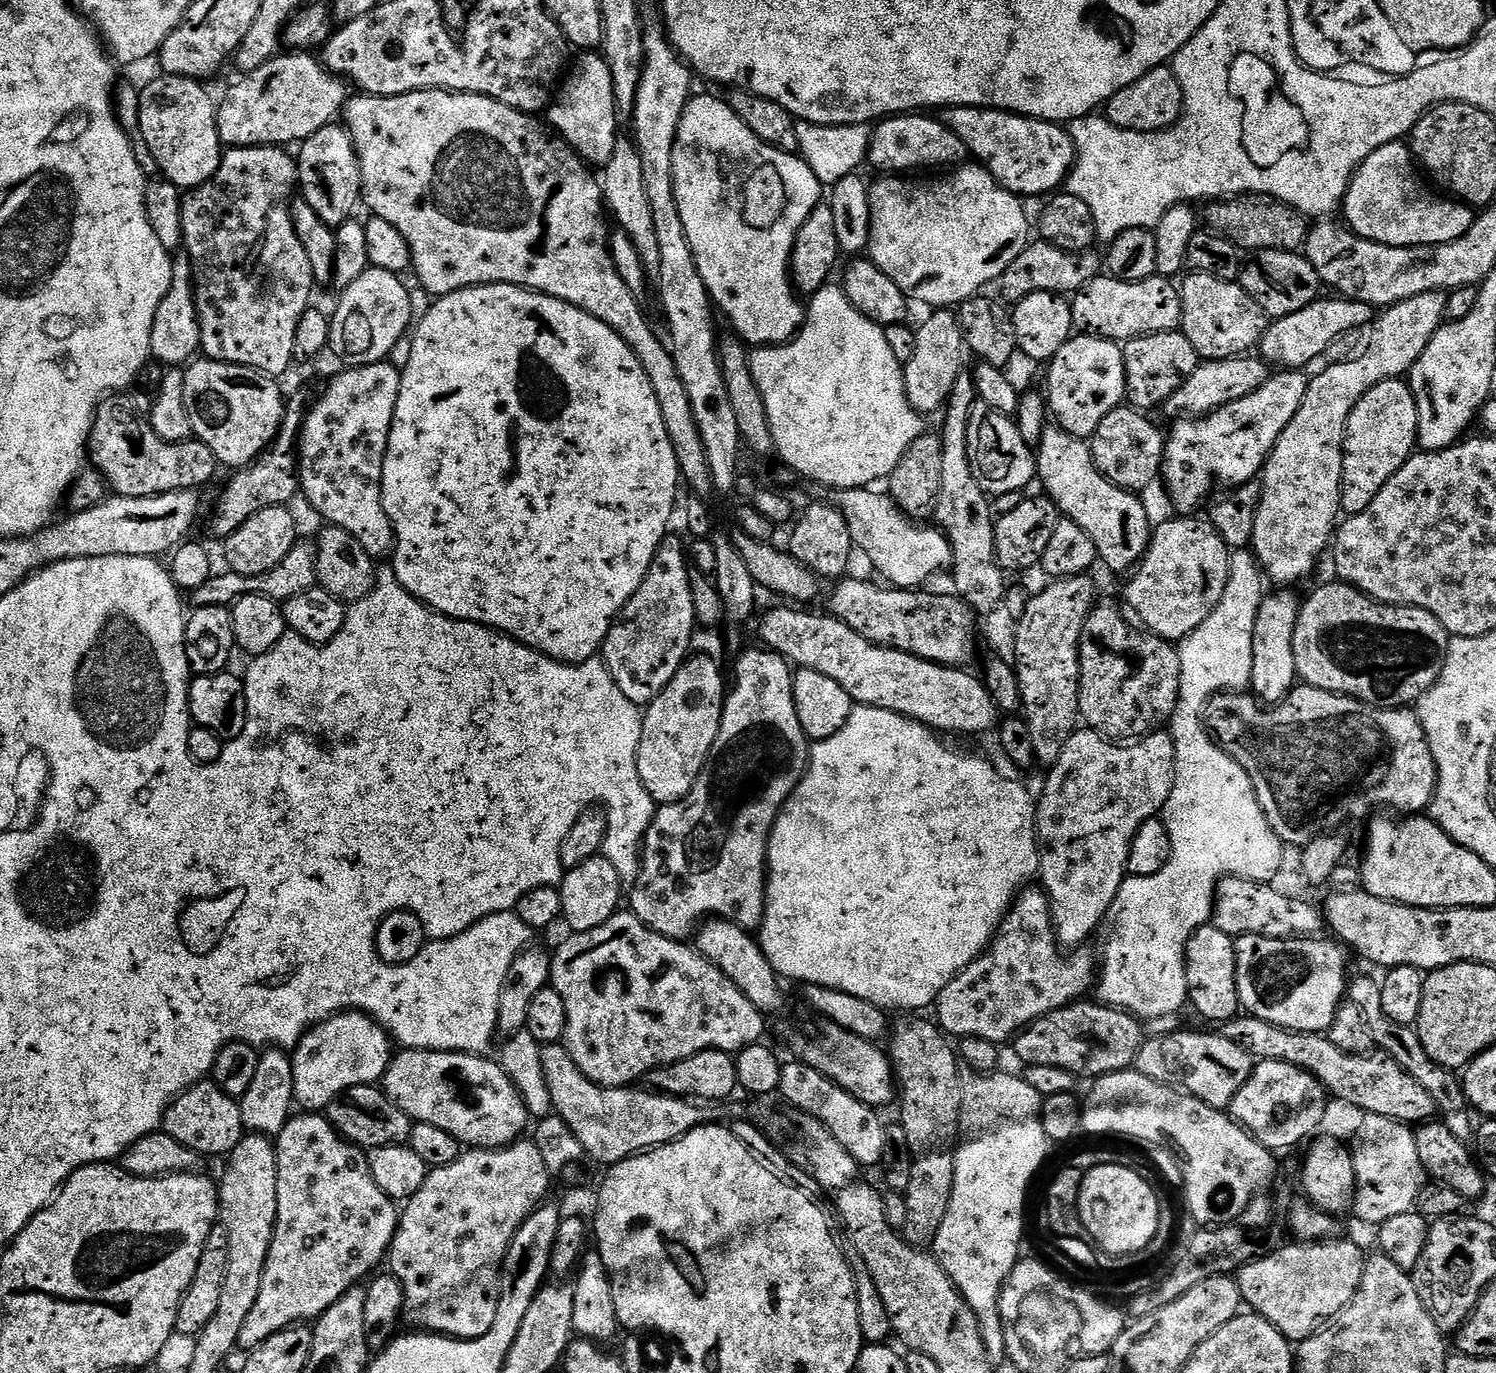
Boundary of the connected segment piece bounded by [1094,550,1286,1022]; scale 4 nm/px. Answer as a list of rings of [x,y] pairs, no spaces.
[[[1236,550],[1231,553],[1228,561],[1228,581],[1226,582],[1226,590],[1222,590],[1222,598],[1218,602],[1218,606],[1214,606],[1214,610],[1210,614],[1210,618],[1206,618],[1206,622],[1202,622],[1202,626],[1198,626],[1198,630],[1194,630],[1185,640],[1179,641],[1178,651],[1180,654],[1180,689],[1178,690],[1178,702],[1176,709],[1170,721],[1170,731],[1172,733],[1172,741],[1174,742],[1174,750],[1176,751],[1176,777],[1172,783],[1170,790],[1170,798],[1164,804],[1162,813],[1162,821],[1169,834],[1169,842],[1172,844],[1172,853],[1169,860],[1156,874],[1150,877],[1136,877],[1125,875],[1122,886],[1118,890],[1118,894],[1114,898],[1114,902],[1110,906],[1106,917],[1106,929],[1108,928],[1108,937],[1104,940],[1104,960],[1102,956],[1102,967],[1098,972],[1098,979],[1094,985],[1094,996],[1097,1001],[1103,1002],[1111,1006],[1111,1008],[1121,1008],[1123,1012],[1130,1012],[1133,1016],[1141,1021],[1160,1020],[1163,1016],[1172,1016],[1180,1007],[1189,1003],[1188,986],[1187,986],[1187,966],[1185,964],[1184,955],[1187,952],[1187,943],[1195,932],[1209,923],[1212,918],[1212,901],[1216,894],[1216,883],[1226,876],[1247,876],[1261,882],[1275,881],[1275,876],[1279,874],[1280,867],[1284,864],[1284,851],[1286,845],[1284,841],[1278,838],[1278,834],[1274,834],[1274,830],[1270,826],[1270,822],[1266,818],[1266,814],[1262,810],[1262,806],[1258,802],[1258,794],[1254,790],[1254,786],[1250,782],[1250,778],[1246,774],[1246,770],[1242,770],[1242,766],[1238,766],[1238,762],[1229,752],[1225,752],[1215,739],[1210,735],[1204,723],[1204,710],[1208,703],[1220,695],[1221,692],[1238,692],[1247,689],[1252,683],[1252,667],[1254,666],[1254,618],[1258,618],[1258,606],[1264,601],[1266,595],[1265,577],[1262,575],[1262,569],[1256,563],[1255,555],[1248,550]]]

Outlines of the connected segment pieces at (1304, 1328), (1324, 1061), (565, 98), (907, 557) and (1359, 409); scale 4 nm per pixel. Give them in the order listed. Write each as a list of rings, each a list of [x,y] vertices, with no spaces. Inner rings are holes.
[[[1329,1238],[1315,1242],[1291,1242],[1283,1248],[1277,1247],[1267,1256],[1259,1256],[1240,1271],[1235,1273],[1236,1285],[1240,1287],[1240,1298],[1248,1304],[1253,1313],[1266,1318],[1280,1331],[1289,1342],[1299,1342],[1310,1338],[1329,1322],[1340,1315],[1341,1310],[1354,1298],[1359,1290],[1364,1273],[1366,1252],[1363,1252],[1352,1240]]]
[[[1237,1015],[1225,1023],[1222,1034],[1238,1046],[1242,1046],[1257,1061],[1273,1060],[1290,1063],[1308,1071],[1324,1087],[1327,1095],[1350,1102],[1370,1115],[1384,1115],[1398,1123],[1419,1126],[1433,1119],[1438,1109],[1434,1098],[1419,1083],[1410,1078],[1394,1058],[1383,1054],[1355,1056],[1346,1050],[1338,1050],[1327,1035],[1318,1032],[1292,1032],[1289,1028],[1279,1028],[1257,1016]]]
[[[585,51],[581,56],[584,57],[576,65],[574,65],[575,63],[571,65],[562,87],[555,93],[554,99],[547,109],[546,120],[556,135],[565,140],[580,155],[585,164],[602,166],[607,162],[610,155],[610,139],[608,140],[610,81],[608,67],[603,55],[597,54],[595,51]]]
[[[846,488],[835,493],[834,503],[846,518],[846,526],[850,526],[850,538],[857,549],[864,551],[864,556],[885,576],[889,585],[900,590],[916,590],[924,586],[929,578],[936,573],[943,573],[952,563],[950,542],[939,527],[927,523],[916,523],[908,519],[897,508],[892,497],[883,491],[866,488]]]
[[[1407,379],[1378,382],[1378,386],[1370,389],[1358,406],[1354,406],[1344,431],[1340,510],[1345,517],[1362,514],[1362,510],[1378,498],[1378,490],[1382,490],[1417,451],[1417,434],[1418,406]]]

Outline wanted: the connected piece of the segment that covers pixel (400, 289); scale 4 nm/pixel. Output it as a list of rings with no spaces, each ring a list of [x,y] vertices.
[[[368,267],[350,286],[339,293],[340,301],[336,304],[336,313],[331,313],[332,342],[331,348],[335,354],[344,360],[345,365],[359,366],[362,364],[377,364],[379,360],[387,360],[396,343],[404,337],[413,323],[412,307],[408,297],[408,284],[397,273]]]

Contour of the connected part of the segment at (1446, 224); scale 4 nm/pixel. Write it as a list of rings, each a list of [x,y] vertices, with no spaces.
[[[1395,140],[1386,146],[1378,146],[1370,158],[1360,163],[1348,183],[1348,193],[1344,196],[1342,213],[1348,221],[1347,227],[1356,235],[1385,244],[1391,248],[1430,248],[1433,244],[1449,244],[1462,238],[1470,230],[1474,212],[1469,205],[1457,202],[1447,195],[1435,196],[1426,185],[1420,181],[1421,173],[1407,143]]]

